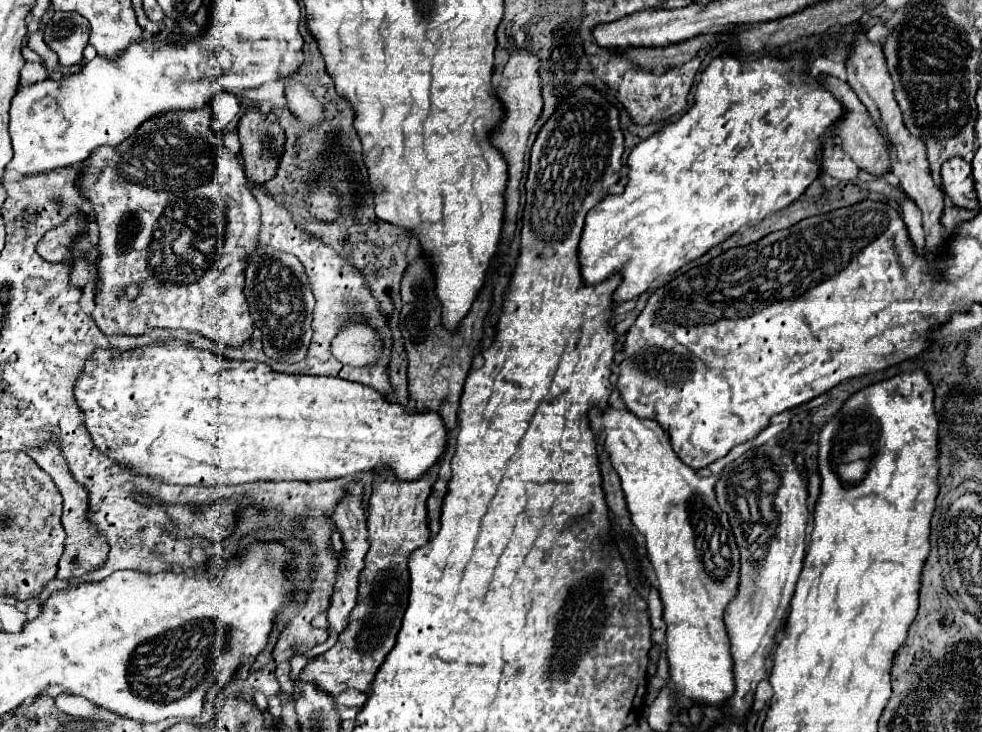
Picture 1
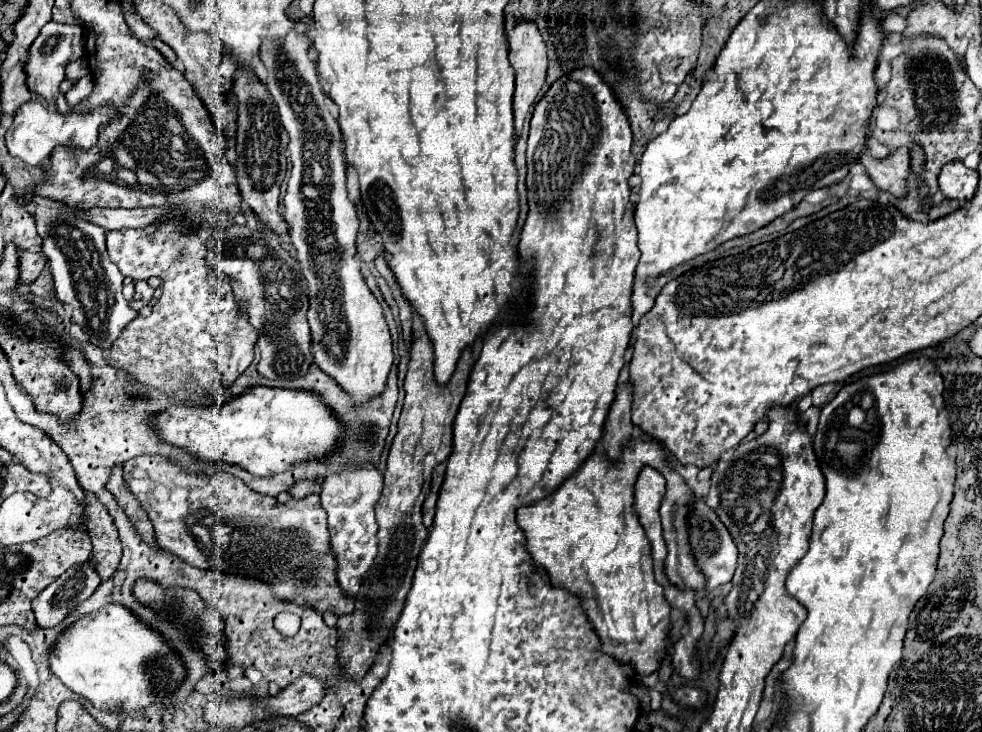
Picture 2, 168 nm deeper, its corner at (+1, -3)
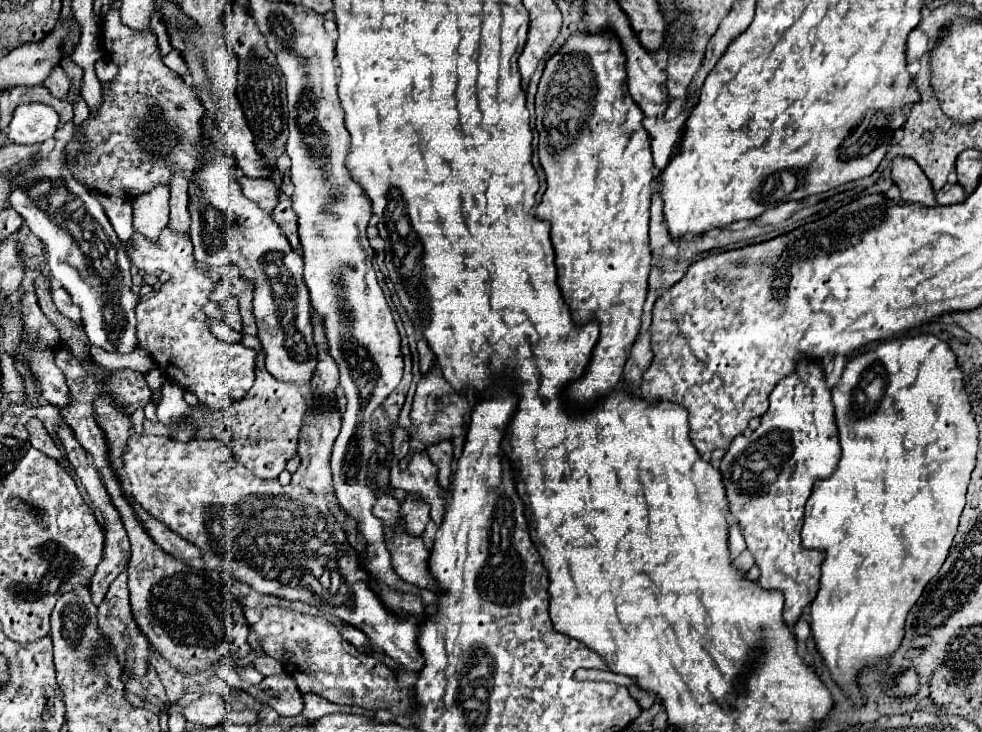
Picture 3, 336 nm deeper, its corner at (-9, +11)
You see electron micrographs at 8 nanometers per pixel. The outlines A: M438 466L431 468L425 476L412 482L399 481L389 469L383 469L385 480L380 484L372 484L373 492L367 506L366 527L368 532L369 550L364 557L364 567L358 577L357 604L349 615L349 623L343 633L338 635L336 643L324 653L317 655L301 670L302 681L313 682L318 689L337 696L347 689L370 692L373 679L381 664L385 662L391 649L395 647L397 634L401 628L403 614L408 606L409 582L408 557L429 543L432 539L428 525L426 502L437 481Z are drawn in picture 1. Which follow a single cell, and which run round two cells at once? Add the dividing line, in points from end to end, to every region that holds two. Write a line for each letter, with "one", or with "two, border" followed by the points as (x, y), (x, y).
A: one

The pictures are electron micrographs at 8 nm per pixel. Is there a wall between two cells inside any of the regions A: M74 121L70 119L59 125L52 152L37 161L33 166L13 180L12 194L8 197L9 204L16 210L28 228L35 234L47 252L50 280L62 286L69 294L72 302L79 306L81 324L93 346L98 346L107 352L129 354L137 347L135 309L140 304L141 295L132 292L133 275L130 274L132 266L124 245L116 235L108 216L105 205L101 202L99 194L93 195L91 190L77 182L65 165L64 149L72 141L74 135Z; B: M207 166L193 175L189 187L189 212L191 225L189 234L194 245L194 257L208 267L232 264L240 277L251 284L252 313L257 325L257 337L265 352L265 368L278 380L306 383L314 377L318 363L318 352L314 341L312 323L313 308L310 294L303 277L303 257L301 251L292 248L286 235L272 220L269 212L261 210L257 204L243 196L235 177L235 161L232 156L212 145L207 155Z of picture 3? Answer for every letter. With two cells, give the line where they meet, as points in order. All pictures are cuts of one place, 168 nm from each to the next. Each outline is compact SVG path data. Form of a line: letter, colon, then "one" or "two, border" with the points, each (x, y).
A: one
B: one

